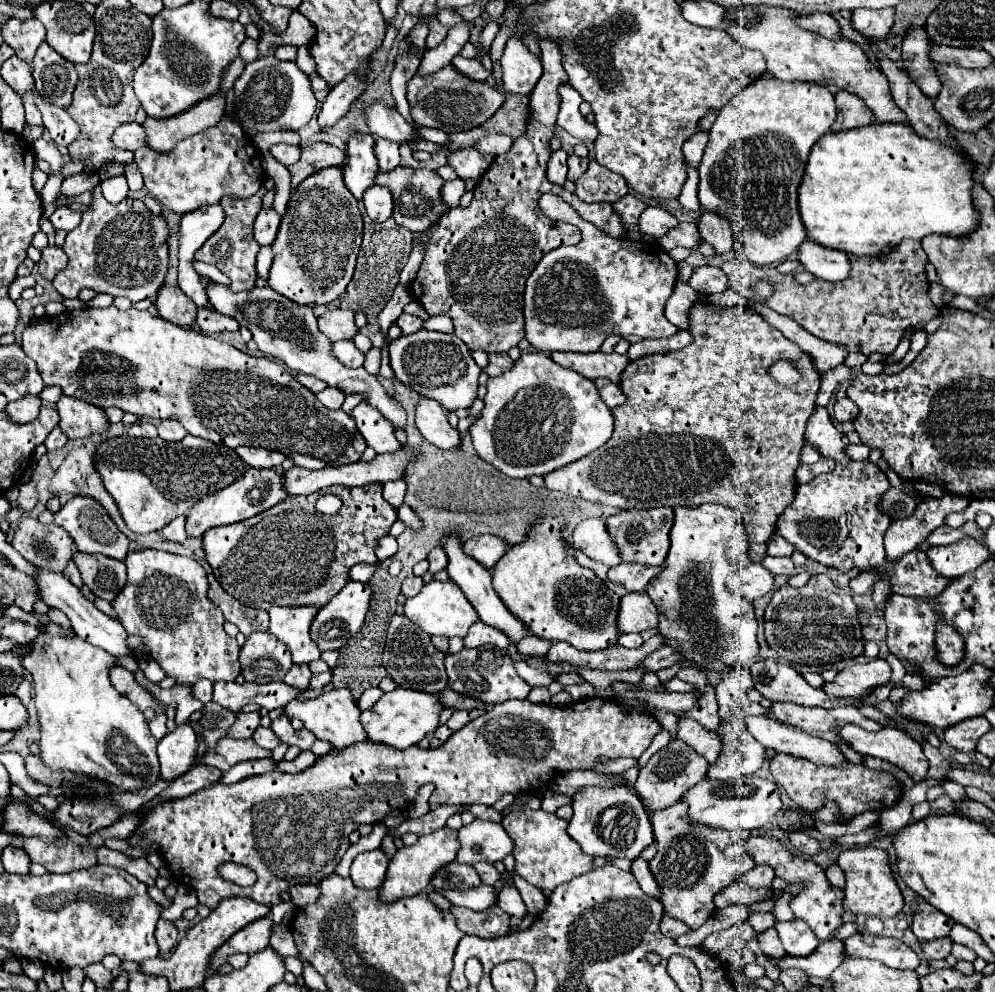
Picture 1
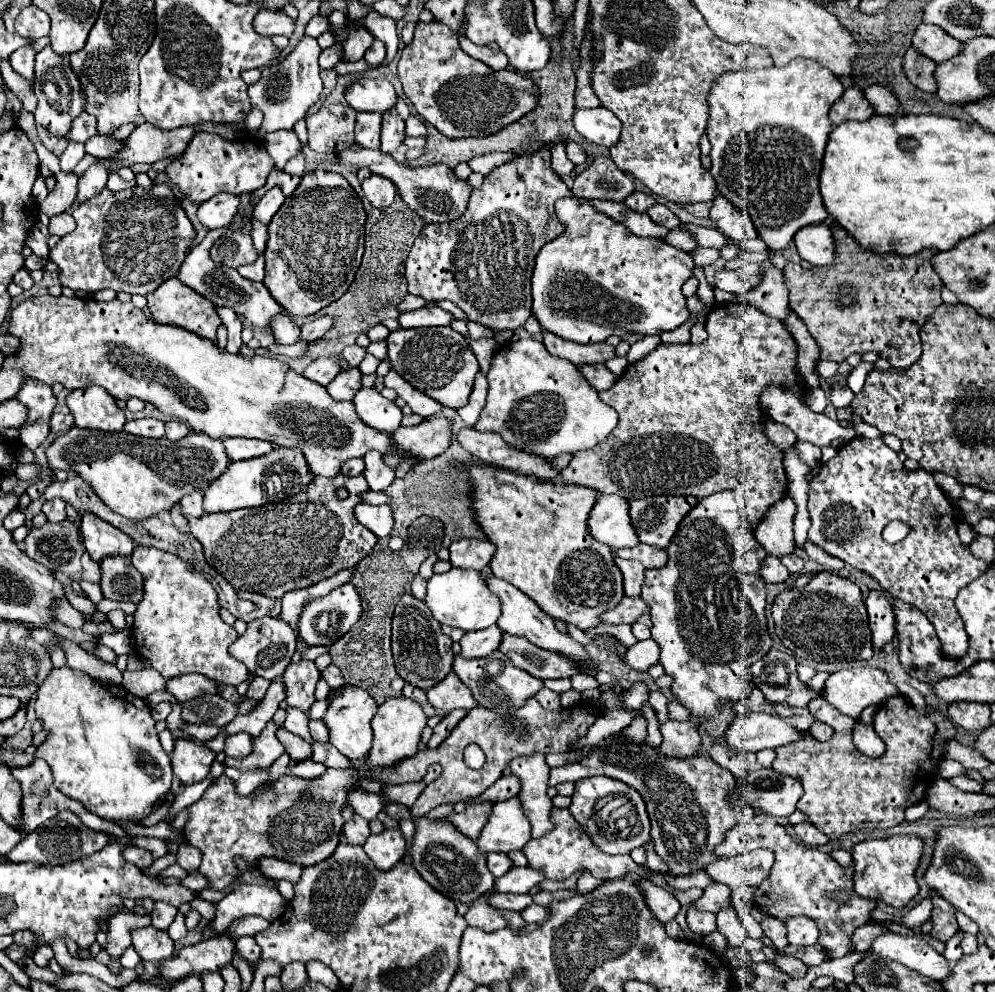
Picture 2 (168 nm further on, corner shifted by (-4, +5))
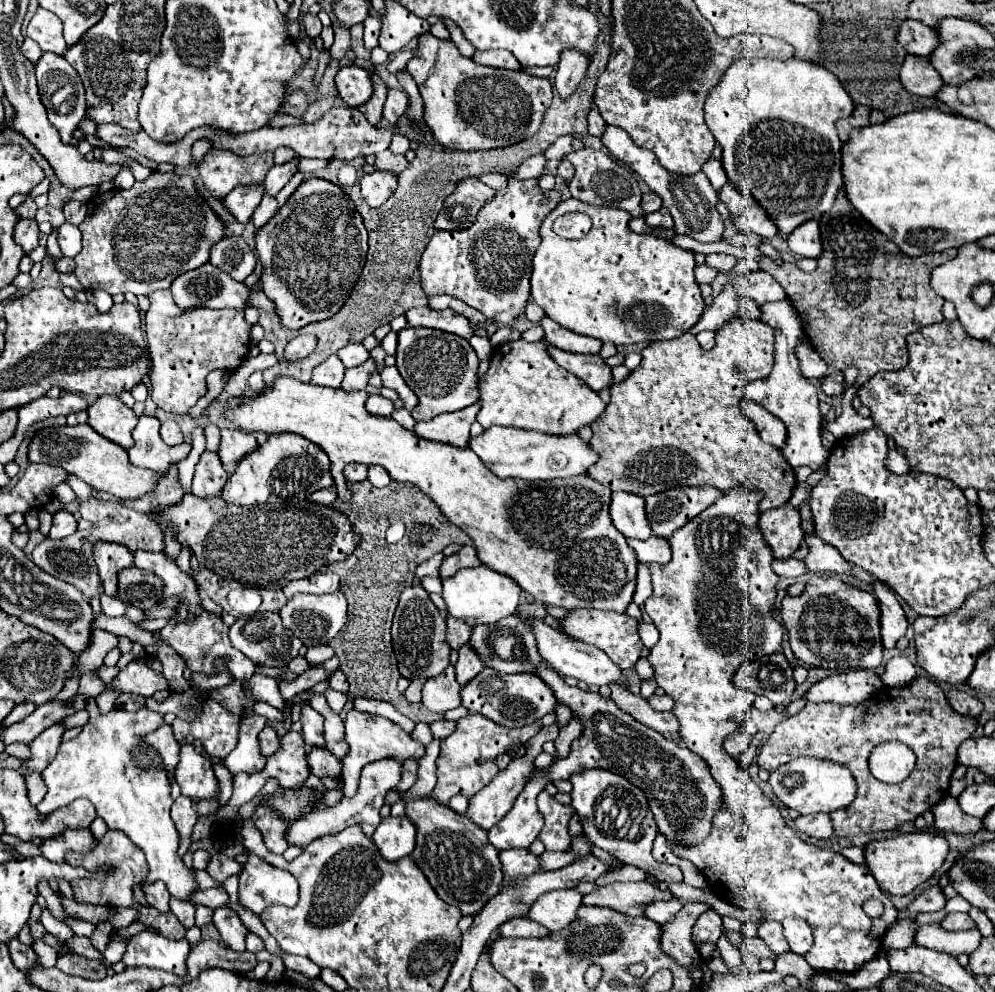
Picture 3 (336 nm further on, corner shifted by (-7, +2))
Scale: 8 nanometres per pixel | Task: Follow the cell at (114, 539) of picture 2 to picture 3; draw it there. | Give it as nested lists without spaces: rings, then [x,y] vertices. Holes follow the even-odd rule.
[[[95,542],[93,546],[93,558],[99,566],[99,578],[105,586],[105,594],[115,596],[117,588],[117,574],[119,570],[133,564],[133,554],[129,548],[123,548],[123,544],[111,544],[111,542]]]

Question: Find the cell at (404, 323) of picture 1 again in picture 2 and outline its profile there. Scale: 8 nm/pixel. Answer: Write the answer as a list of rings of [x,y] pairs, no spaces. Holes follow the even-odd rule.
[[[426,305],[416,311],[404,311],[398,317],[400,327],[450,327],[454,315],[438,305]]]

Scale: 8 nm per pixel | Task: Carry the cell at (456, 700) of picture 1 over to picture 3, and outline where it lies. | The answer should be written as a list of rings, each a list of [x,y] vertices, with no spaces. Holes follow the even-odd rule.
[[[447,668],[443,674],[431,678],[423,686],[423,706],[431,712],[447,712],[461,706],[461,688],[455,680],[455,668]]]

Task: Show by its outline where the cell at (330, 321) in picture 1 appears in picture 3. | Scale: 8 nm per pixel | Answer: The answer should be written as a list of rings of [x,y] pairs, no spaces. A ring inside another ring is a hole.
[[[307,334],[307,336],[297,336],[297,338],[293,338],[293,340],[287,344],[287,348],[285,348],[285,358],[291,360],[291,362],[301,360],[301,358],[309,356],[309,354],[315,350],[315,346],[317,346],[315,336],[311,336],[311,334]]]

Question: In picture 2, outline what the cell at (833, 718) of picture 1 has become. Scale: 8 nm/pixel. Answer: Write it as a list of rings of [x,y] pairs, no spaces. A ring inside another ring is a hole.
[[[896,695],[886,699],[876,711],[874,729],[886,743],[886,751],[882,757],[872,759],[854,747],[852,719],[828,705],[824,697],[812,699],[808,711],[828,723],[834,735],[828,741],[801,739],[776,747],[772,769],[800,777],[804,795],[798,801],[798,809],[832,841],[846,833],[876,827],[888,829],[902,823],[906,807],[926,799],[926,789],[936,779],[938,763],[944,759],[946,743],[956,735],[956,725],[938,709],[926,707],[928,715],[924,715],[904,695]]]

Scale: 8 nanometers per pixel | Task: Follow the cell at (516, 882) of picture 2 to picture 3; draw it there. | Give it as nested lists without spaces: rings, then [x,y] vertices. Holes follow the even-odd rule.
[[[543,852],[539,858],[541,870],[559,870],[575,860],[575,856],[569,852]]]

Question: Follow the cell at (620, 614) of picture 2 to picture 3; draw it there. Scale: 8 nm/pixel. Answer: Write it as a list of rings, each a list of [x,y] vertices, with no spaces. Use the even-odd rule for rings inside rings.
[[[571,610],[569,616],[563,620],[563,632],[567,636],[573,636],[577,640],[583,640],[587,644],[593,644],[607,652],[607,656],[619,666],[619,668],[633,668],[635,662],[641,656],[643,642],[638,634],[639,624],[629,618],[627,614],[617,612],[599,612],[599,610]]]

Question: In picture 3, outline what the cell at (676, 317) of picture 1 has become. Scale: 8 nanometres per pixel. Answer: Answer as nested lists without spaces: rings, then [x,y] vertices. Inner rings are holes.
[[[729,286],[719,296],[715,296],[713,304],[705,308],[699,322],[689,330],[689,334],[699,334],[701,330],[719,330],[725,322],[737,316],[737,292]]]

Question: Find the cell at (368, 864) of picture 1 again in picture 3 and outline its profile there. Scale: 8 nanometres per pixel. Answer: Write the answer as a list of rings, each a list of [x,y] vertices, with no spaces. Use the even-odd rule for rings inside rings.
[[[389,816],[381,820],[373,834],[373,842],[387,862],[397,862],[409,856],[415,848],[415,826],[407,818]]]

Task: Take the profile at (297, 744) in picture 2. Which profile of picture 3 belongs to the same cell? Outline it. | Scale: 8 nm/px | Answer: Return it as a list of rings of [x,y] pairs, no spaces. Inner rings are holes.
[[[311,748],[311,752],[307,754],[307,762],[309,762],[309,770],[319,776],[339,776],[341,774],[341,760],[335,758],[331,752],[327,752],[325,748]]]

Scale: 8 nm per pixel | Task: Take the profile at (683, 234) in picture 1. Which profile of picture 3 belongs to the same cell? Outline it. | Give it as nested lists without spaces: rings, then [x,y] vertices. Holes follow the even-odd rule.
[[[843,190],[839,192],[835,206],[825,212],[819,220],[821,224],[821,238],[823,238],[823,254],[819,258],[819,266],[815,272],[805,274],[791,262],[777,264],[769,256],[761,256],[759,268],[771,272],[775,280],[785,288],[787,298],[793,302],[799,318],[803,322],[803,330],[811,340],[811,346],[819,352],[819,356],[833,368],[845,370],[847,366],[857,366],[861,376],[857,384],[867,382],[867,374],[873,376],[883,370],[901,370],[909,362],[907,352],[907,336],[923,326],[935,324],[943,320],[941,308],[943,298],[935,294],[929,284],[931,270],[943,260],[943,254],[927,254],[919,258],[909,258],[891,240],[881,236],[873,226],[869,226],[859,212],[847,202]]]

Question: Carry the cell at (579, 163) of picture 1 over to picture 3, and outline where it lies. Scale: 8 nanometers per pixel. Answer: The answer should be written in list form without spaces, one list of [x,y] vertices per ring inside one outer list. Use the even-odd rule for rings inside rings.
[[[567,134],[567,136],[561,136],[561,138],[557,138],[549,148],[547,148],[547,152],[543,154],[547,160],[563,160],[563,156],[567,156],[567,154],[571,154],[571,152],[577,152],[577,150],[581,150],[583,148],[583,142],[579,140],[579,138],[575,138],[575,136],[571,136],[571,134]]]

